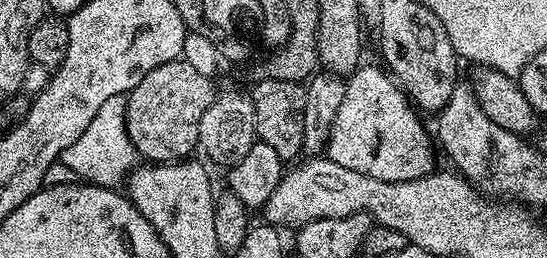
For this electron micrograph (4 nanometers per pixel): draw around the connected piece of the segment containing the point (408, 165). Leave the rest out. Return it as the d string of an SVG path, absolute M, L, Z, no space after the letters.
M365 64L348 75L343 92L343 104L339 104L339 113L335 115L335 124L329 133L327 156L335 164L351 168L355 172L363 172L367 176L375 176L375 180L388 182L419 180L434 173L434 139L430 131L429 134L425 131L425 126L421 123L422 115L411 105L405 91L380 65L378 66Z

